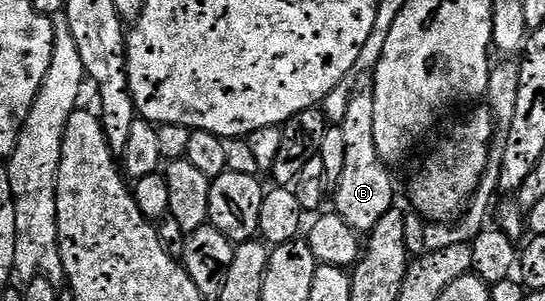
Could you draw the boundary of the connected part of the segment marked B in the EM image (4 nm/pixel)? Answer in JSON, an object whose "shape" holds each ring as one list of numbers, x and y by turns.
{"shape":[[370,90,352,94,347,101,341,128,345,135,345,167,334,188,334,210,356,233,369,233,385,213,395,206,395,187,391,184,388,164,377,153,377,141,373,141,373,101]]}

